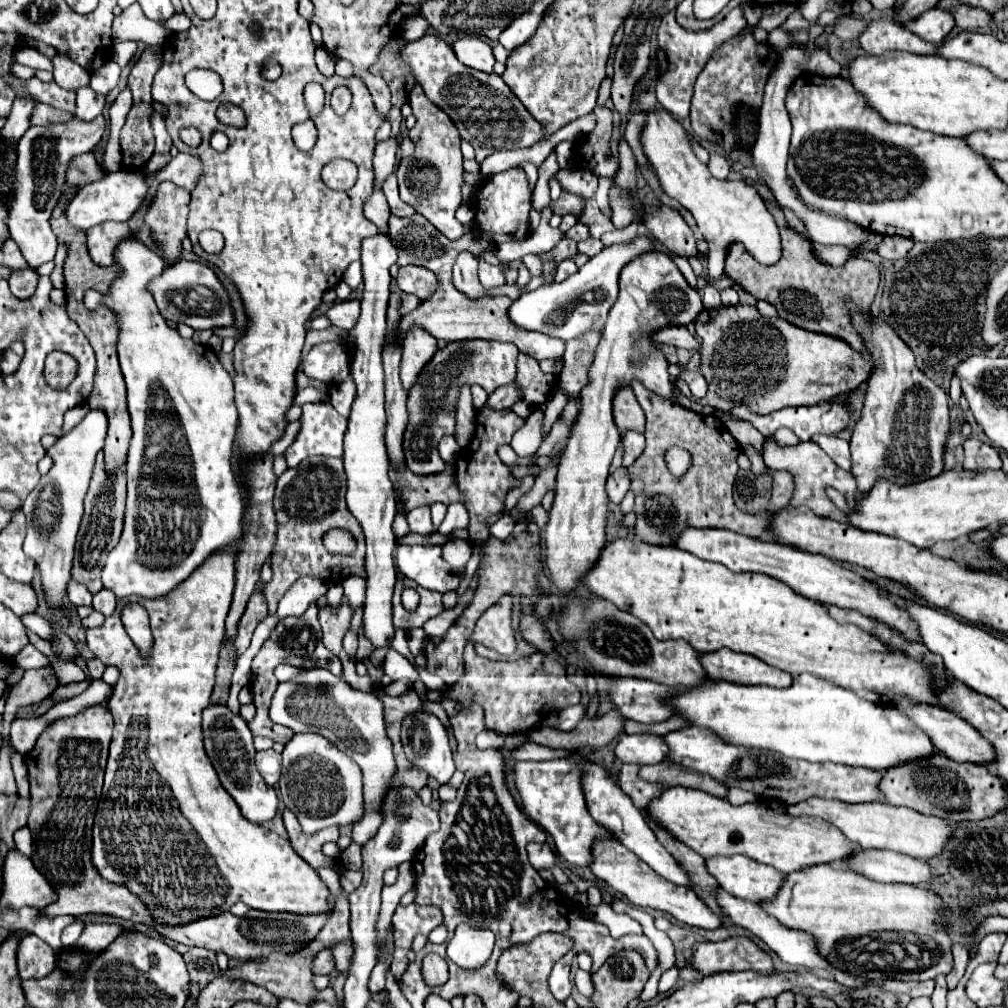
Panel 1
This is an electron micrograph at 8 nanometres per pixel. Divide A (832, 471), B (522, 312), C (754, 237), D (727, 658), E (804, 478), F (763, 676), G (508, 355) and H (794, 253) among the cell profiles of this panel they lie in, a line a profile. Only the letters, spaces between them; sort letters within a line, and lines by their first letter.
A E
B
C
D F
G
H

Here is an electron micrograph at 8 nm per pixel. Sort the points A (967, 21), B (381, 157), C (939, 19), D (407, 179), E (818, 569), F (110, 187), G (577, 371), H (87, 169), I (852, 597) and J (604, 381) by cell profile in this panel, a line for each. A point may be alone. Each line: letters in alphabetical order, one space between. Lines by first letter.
A
B
C
D
E I
F
G
H
J

